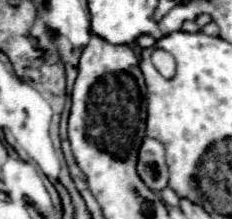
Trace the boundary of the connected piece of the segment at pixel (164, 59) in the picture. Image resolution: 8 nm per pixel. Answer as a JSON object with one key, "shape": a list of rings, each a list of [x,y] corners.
{"shape":[[[163,49],[154,50],[151,55],[151,60],[163,77],[167,79],[174,77],[176,72],[176,62],[168,52]]]}

